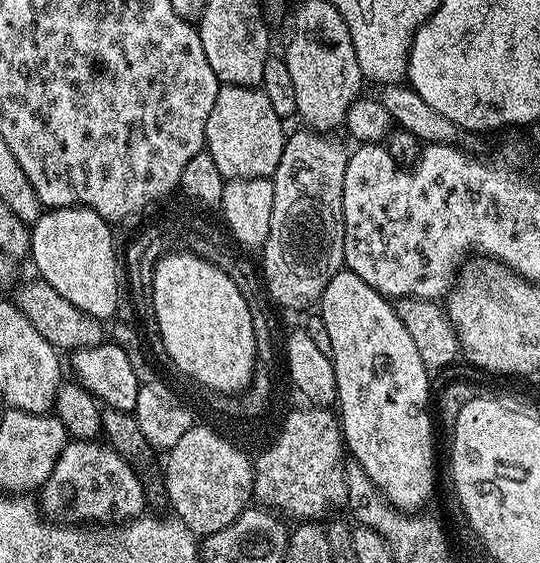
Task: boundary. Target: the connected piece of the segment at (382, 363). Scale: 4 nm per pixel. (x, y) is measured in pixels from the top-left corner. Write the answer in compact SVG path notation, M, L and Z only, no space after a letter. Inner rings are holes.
M339 271L326 285L318 304L318 314L320 320L326 325L326 334L330 336L330 345L332 346L331 361L334 365L336 374L336 397L338 400L338 418L340 420L340 429L344 432L344 442L346 451L358 465L366 471L370 481L387 497L394 507L399 507L401 511L416 513L421 510L420 507L432 495L432 490L436 487L436 459L432 456L432 419L428 416L428 376L430 371L424 366L422 358L418 355L417 346L414 345L413 338L406 331L406 326L397 315L397 308L380 292L375 291L362 277L358 277L353 271Z

